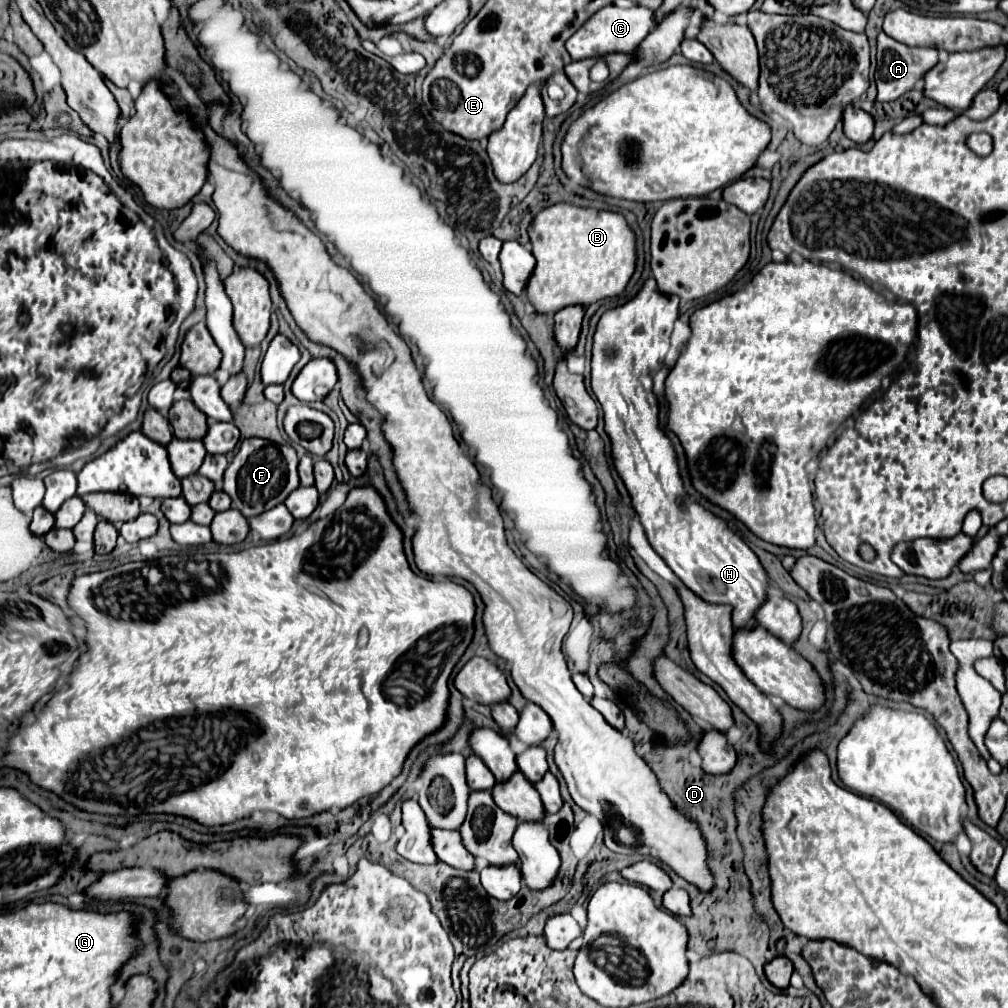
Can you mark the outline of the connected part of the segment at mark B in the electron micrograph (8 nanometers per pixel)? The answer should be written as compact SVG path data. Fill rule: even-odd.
M554 204L544 208L528 228L536 266L528 278L528 304L536 314L554 314L550 304L558 282L558 310L566 306L584 306L622 294L636 266L634 234L620 214L572 204Z

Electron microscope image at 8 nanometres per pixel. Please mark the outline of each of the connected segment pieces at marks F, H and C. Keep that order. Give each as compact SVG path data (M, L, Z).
M248 438L240 444L228 470L224 472L222 488L232 498L232 506L246 518L252 518L282 504L298 486L298 454L292 446L276 444L264 438Z
M648 278L630 302L608 310L594 334L592 392L602 406L604 430L612 442L612 464L624 480L650 546L700 598L734 606L732 622L736 628L744 628L748 622L754 626L754 614L768 592L766 570L758 556L720 516L690 502L682 484L676 450L658 422L652 370L664 364L676 316L678 298L658 292L654 278Z
M606 6L592 14L576 30L568 40L566 40L566 50L570 52L572 60L584 60L584 58L598 58L606 56L610 52L632 52L636 46L650 34L654 26L654 12L642 6L632 6L632 8L618 8L618 6Z

